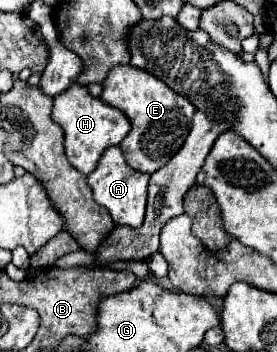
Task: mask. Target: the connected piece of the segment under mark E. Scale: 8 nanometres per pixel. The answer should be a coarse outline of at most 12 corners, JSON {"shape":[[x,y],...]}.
{"shape":[[132,65],[104,81],[104,103],[132,131],[128,165],[158,171],[182,147],[196,111]]}

